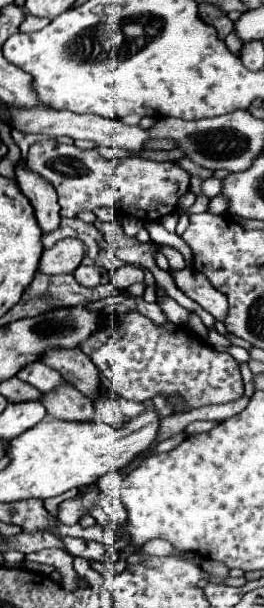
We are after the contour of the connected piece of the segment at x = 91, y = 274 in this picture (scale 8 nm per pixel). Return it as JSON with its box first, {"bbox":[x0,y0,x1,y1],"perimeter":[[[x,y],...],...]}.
{"bbox":[73,266,109,288],"perimeter":[[[79,266],[75,272],[73,272],[75,280],[85,286],[85,288],[95,288],[95,286],[101,286],[101,284],[107,284],[109,282],[109,272],[101,266]]]}

